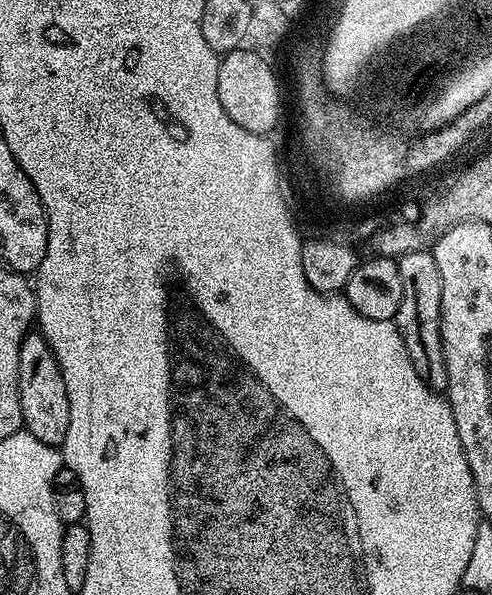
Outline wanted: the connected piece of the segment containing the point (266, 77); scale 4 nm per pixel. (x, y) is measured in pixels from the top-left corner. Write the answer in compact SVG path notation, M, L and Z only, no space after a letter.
M226 51L219 59L219 102L227 109L227 117L235 125L243 125L256 135L268 136L269 130L281 119L281 87L277 75L269 68L268 58L255 51Z

